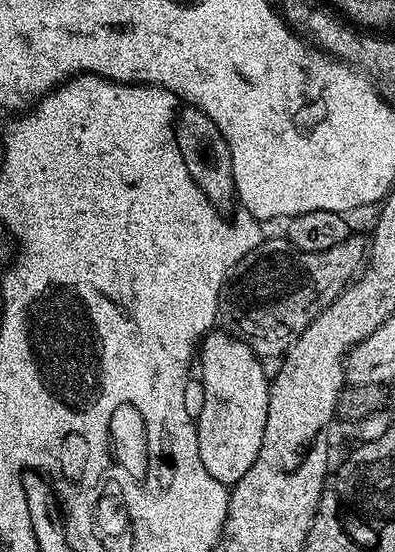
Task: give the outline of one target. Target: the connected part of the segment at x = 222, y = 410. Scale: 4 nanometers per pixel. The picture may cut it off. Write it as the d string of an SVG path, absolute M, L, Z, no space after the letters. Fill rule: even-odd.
M214 330L204 336L199 344L203 411L195 420L203 469L207 469L215 481L226 485L238 483L243 473L255 465L255 457L259 457L259 445L263 445L263 429L267 425L271 382L270 376L265 376L266 364L248 343L236 334L229 334L233 333Z

